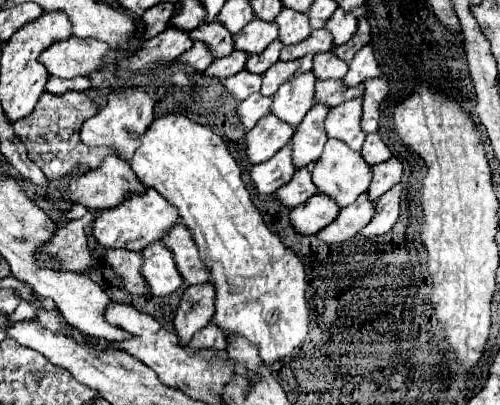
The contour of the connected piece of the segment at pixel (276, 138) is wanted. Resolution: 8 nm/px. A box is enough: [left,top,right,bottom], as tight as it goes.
[245,114,295,164]

